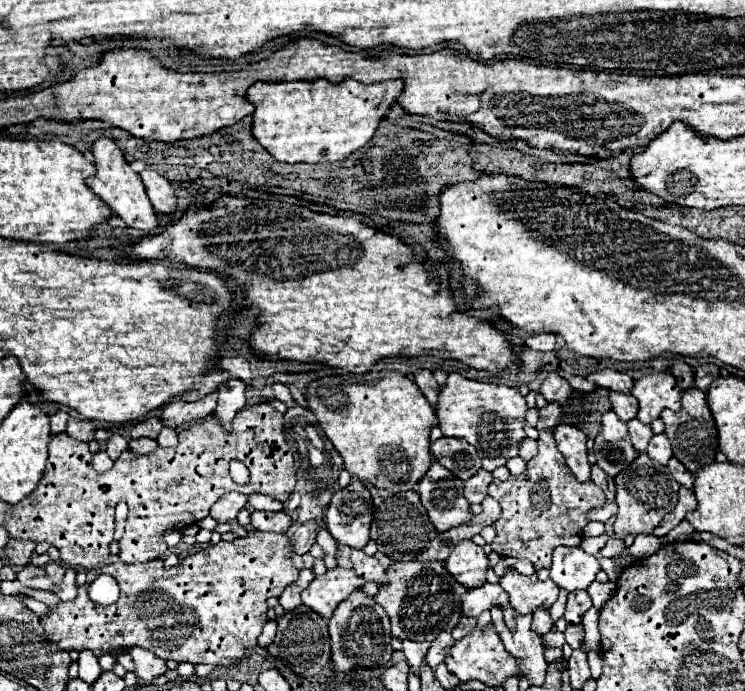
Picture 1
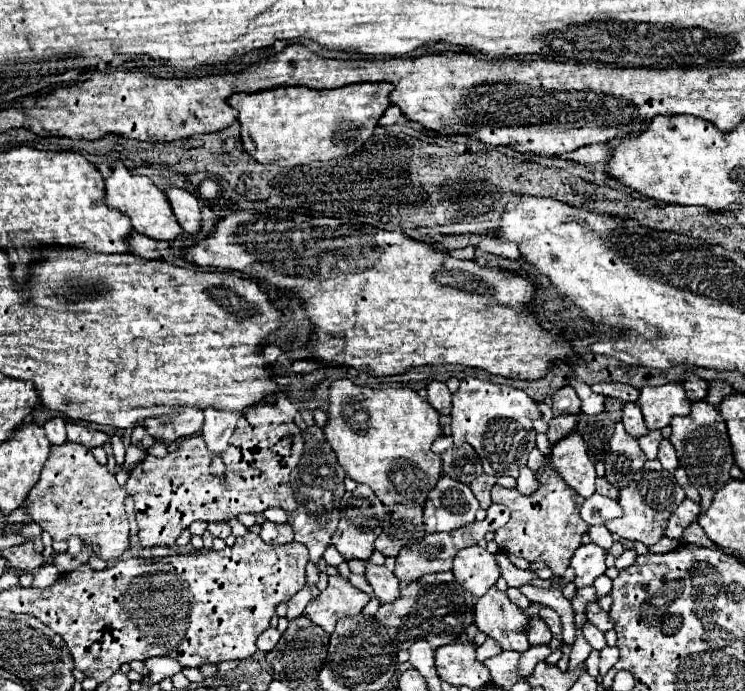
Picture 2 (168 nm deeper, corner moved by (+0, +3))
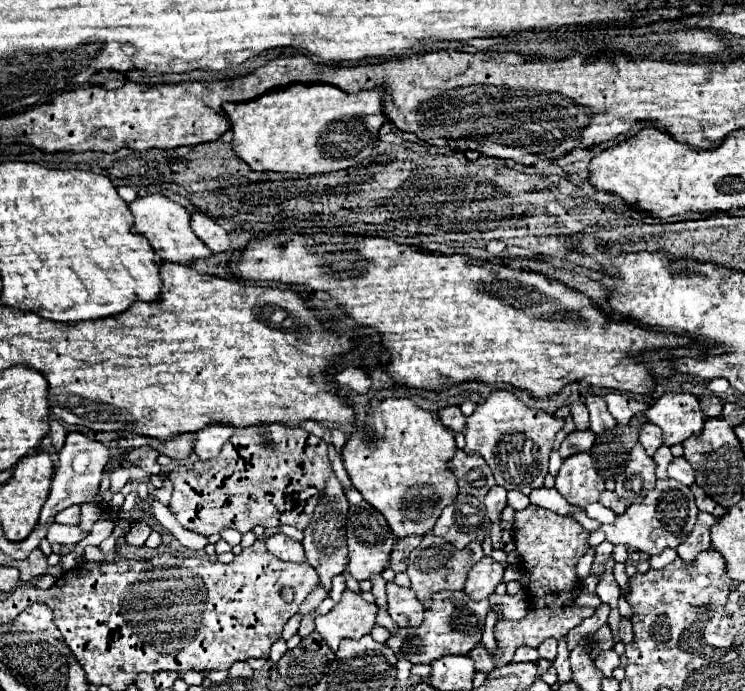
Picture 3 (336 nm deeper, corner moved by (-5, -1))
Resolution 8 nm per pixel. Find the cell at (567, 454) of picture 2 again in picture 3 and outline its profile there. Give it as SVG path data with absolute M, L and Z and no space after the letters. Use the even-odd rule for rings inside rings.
M579 452L563 460L555 476L555 488L569 504L587 508L599 500L599 494L605 490L605 480L593 470L589 452Z

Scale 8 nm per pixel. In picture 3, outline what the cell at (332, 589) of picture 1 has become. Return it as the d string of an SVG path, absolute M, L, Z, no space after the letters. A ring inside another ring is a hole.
M345 590L341 600L325 616L315 618L315 630L331 650L337 652L341 638L361 638L375 626L377 606L367 604L359 594Z

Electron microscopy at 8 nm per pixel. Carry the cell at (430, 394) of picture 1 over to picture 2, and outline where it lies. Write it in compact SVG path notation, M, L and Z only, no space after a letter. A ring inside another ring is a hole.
M430 382L428 384L428 402L442 414L448 416L452 410L452 394L444 382Z

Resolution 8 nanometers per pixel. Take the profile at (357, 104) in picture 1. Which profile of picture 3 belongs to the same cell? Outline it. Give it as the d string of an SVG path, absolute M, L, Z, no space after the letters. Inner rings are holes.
M291 84L273 92L267 92L249 102L225 102L223 110L231 120L233 150L251 166L251 170L271 172L297 172L297 174L323 174L341 168L361 164L377 142L379 128L387 122L383 112L385 92L383 88L371 88L357 94L347 94L327 84Z

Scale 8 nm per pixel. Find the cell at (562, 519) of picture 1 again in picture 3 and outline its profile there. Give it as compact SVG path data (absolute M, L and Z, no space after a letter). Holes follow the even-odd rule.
M529 504L525 510L515 512L513 542L517 552L521 554L523 570L531 574L529 592L533 596L529 596L529 612L525 618L517 622L499 620L495 624L495 638L499 646L499 656L497 656L499 666L509 664L519 646L537 648L545 638L559 640L571 628L575 628L577 624L581 624L585 618L589 618L595 612L595 608L571 606L581 590L581 582L575 574L575 564L591 548L587 540L589 540L589 532L583 530L583 526L571 514L561 516L557 512L551 512L547 508L539 508L533 504Z

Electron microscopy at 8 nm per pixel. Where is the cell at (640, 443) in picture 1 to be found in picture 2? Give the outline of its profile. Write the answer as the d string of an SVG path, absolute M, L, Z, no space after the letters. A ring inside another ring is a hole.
M652 430L652 432L648 432L646 436L642 436L642 440L638 440L638 444L640 444L640 448L642 448L642 452L646 454L648 460L654 460L654 458L656 458L660 442L662 442L660 430Z

